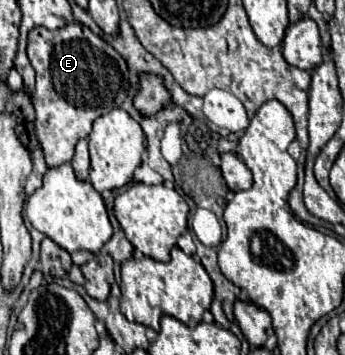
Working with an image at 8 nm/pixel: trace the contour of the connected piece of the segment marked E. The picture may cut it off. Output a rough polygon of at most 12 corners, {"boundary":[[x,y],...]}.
{"boundary":[[87,25],[29,31],[37,139],[71,161],[131,91],[127,61]]}

